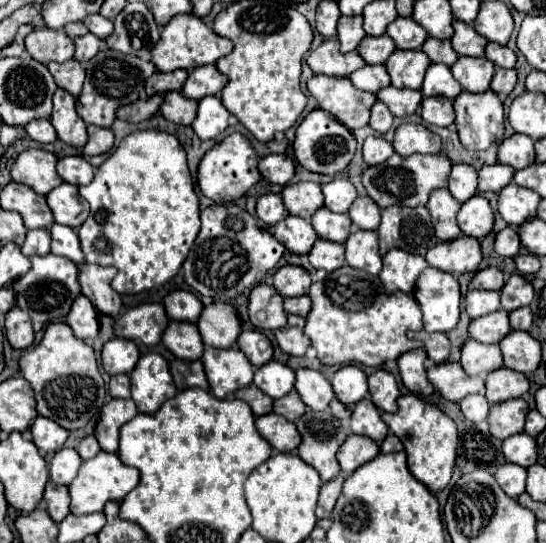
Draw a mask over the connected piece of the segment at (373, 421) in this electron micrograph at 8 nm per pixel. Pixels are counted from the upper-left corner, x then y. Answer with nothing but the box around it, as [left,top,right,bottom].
[351,397,387,443]

